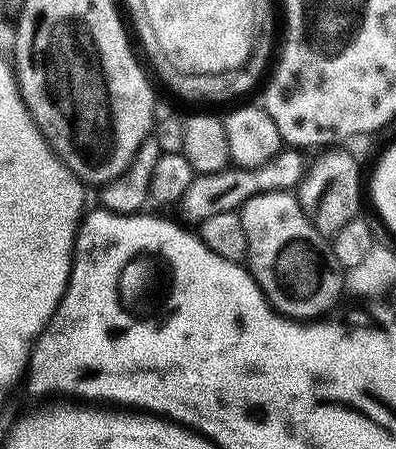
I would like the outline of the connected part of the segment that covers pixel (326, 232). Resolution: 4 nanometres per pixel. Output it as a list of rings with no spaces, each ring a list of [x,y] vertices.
[[[333,152],[306,171],[299,185],[301,208],[319,234],[332,238],[352,220],[358,219],[361,208],[361,168],[349,152]]]

